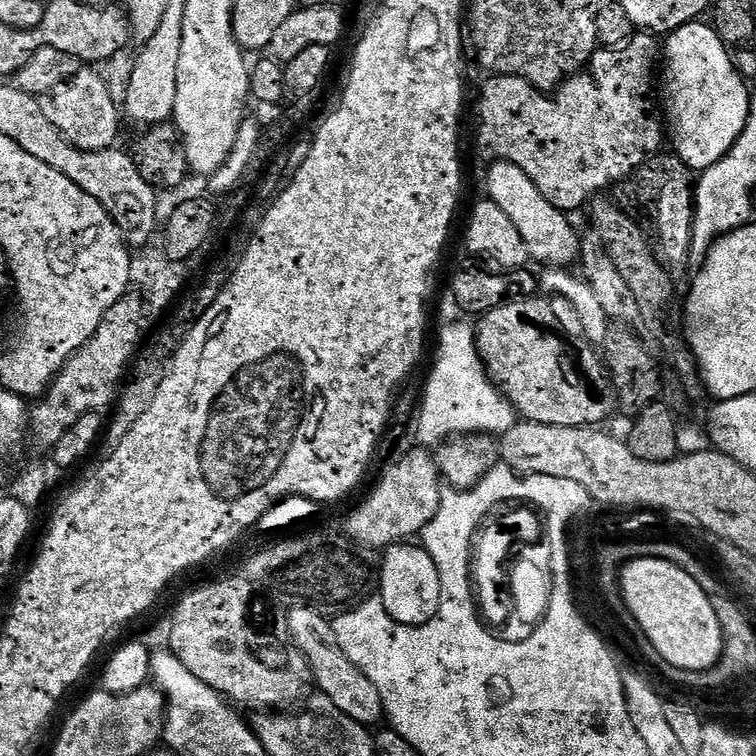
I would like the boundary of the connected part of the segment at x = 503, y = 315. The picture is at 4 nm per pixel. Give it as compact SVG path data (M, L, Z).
M537 294L513 298L483 313L475 332L484 369L527 423L571 428L603 425L612 408L614 412L617 407L612 378L593 345L564 332L564 324L551 302Z

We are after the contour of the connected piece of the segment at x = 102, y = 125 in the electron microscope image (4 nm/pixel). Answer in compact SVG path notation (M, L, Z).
M81 67L78 74L58 86L54 90L39 97L40 109L50 122L54 122L56 129L75 146L82 150L97 152L113 147L120 136L120 120L122 112L118 107L118 100L112 97L108 84L99 76L99 71L91 67Z

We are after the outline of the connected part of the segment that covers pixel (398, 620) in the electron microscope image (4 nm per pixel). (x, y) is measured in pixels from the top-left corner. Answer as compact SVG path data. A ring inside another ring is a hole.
M401 542L392 545L383 553L382 563L378 568L378 588L380 584L378 598L384 603L384 608L390 614L390 618L394 618L396 624L421 628L438 614L444 582L438 574L438 566L431 552L427 547L417 544Z

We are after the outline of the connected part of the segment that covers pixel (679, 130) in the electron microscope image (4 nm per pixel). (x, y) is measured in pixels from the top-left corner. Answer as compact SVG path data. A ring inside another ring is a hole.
M693 22L667 33L662 44L662 72L664 68L664 96L662 92L662 116L666 121L666 132L675 155L683 158L693 170L714 166L738 142L746 126L750 110L749 86L740 75L729 45L722 42L716 29L708 22Z

